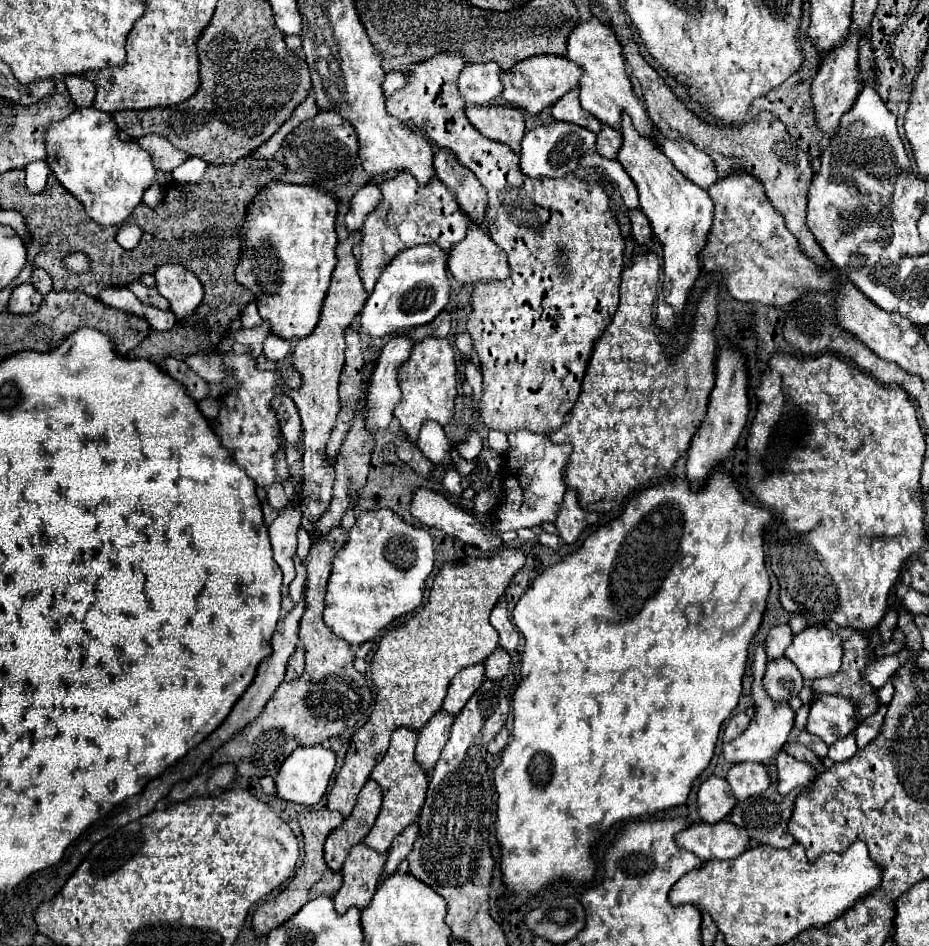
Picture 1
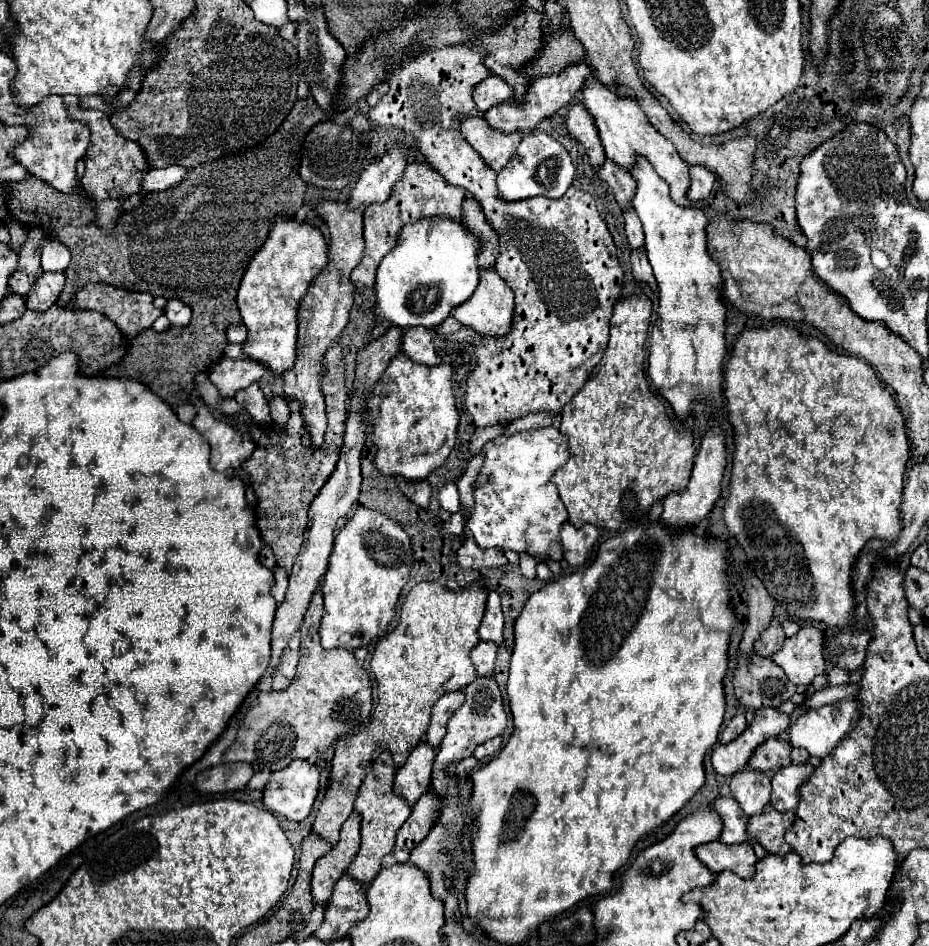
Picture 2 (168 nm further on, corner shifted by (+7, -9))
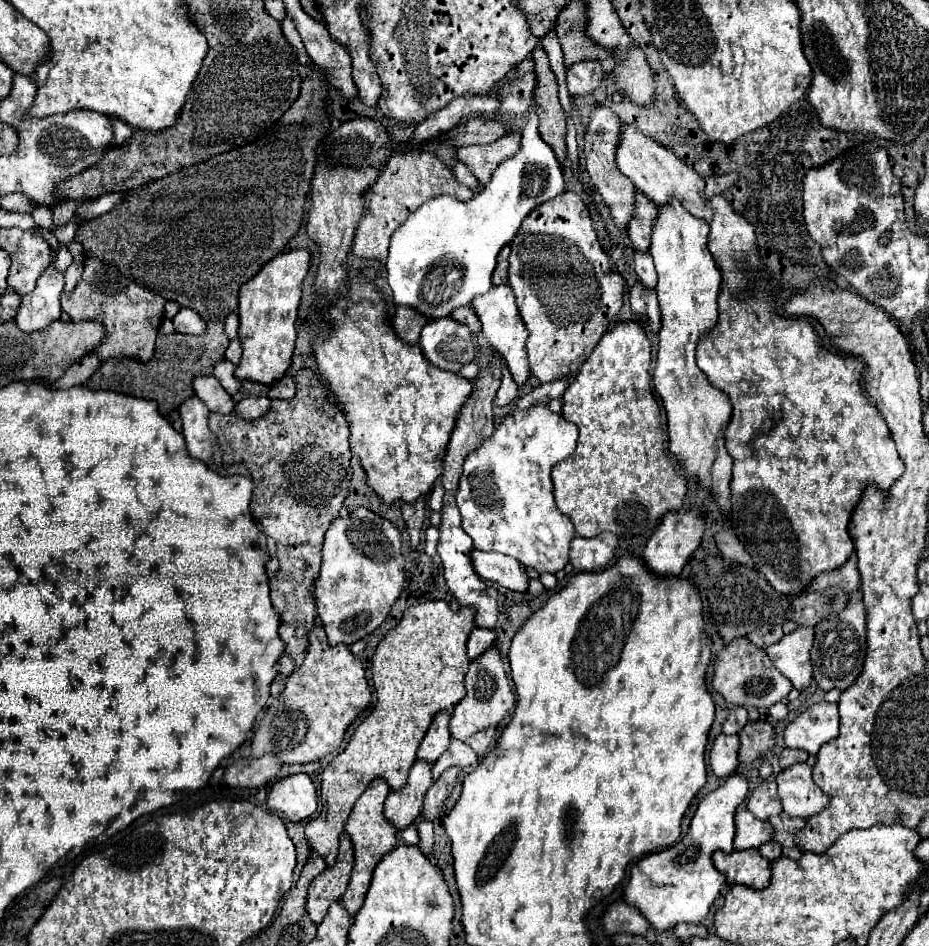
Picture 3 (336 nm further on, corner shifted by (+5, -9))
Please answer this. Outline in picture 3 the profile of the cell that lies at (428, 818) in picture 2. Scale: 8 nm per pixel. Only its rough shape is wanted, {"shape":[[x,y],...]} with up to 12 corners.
{"shape":[[461,768],[447,770],[425,794],[423,816],[433,820],[455,786]]}

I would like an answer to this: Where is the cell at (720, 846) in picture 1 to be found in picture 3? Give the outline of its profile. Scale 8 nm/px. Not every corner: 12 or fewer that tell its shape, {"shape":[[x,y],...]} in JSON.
{"shape":[[759,850],[715,852],[727,882],[767,888],[771,864]]}

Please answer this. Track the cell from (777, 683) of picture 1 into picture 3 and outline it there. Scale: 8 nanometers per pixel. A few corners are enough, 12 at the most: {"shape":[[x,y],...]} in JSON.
{"shape":[[735,638],[711,686],[733,706],[767,710],[791,682],[763,648]]}

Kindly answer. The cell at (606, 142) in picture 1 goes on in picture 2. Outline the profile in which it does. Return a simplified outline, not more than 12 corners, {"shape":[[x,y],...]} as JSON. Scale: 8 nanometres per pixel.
{"shape":[[609,158],[595,168],[621,208],[631,204],[635,180]]}

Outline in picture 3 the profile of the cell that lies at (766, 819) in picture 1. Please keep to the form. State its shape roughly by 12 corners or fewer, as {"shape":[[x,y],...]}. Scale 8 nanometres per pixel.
{"shape":[[785,812],[769,818],[773,840],[783,846],[783,856],[799,860],[795,834],[807,820]]}

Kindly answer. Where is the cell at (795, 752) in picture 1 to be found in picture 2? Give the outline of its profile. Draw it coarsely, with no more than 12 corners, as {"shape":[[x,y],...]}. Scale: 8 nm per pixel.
{"shape":[[779,738],[763,742],[749,766],[769,772],[791,764],[791,744]]}

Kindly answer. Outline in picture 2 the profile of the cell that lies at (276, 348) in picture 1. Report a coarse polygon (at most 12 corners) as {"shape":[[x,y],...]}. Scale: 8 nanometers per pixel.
{"shape":[[223,358],[209,378],[223,398],[233,398],[265,374],[251,358]]}

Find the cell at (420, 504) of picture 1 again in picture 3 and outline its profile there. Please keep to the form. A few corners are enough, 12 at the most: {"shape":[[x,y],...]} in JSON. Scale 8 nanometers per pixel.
{"shape":[[473,550],[483,580],[527,592],[529,576],[511,556]]}

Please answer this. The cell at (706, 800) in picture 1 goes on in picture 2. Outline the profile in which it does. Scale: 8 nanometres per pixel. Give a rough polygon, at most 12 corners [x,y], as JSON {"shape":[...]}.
{"shape":[[717,796],[711,808],[719,814],[725,844],[747,842],[747,816],[737,800]]}

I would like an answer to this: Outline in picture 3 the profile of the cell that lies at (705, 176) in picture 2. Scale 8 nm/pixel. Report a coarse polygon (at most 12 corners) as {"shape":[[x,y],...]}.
{"shape":[[739,172],[707,178],[705,194],[709,198],[729,190]]}

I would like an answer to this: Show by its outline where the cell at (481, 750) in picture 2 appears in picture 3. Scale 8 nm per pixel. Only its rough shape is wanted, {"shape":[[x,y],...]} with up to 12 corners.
{"shape":[[485,728],[465,740],[479,756],[495,748],[495,728]]}

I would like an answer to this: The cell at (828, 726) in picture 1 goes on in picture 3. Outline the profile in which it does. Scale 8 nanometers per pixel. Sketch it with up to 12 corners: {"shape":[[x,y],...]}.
{"shape":[[837,704],[807,708],[785,728],[785,744],[817,756],[839,736]]}

